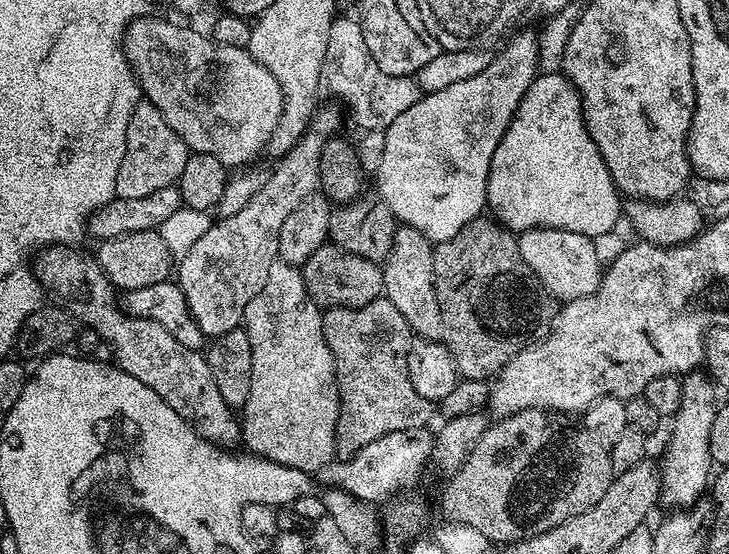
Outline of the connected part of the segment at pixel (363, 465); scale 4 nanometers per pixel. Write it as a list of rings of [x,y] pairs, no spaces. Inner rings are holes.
[[[431,427],[394,430],[390,434],[382,434],[382,438],[376,439],[375,442],[362,446],[362,450],[358,450],[353,456],[337,458],[322,466],[318,480],[321,480],[321,485],[330,488],[342,488],[359,500],[391,501],[404,494],[399,492],[404,492],[419,482],[428,459],[430,462],[433,456],[434,432]]]

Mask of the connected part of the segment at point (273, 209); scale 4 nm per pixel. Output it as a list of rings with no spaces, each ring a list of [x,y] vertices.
[[[321,107],[312,117],[312,123],[309,124],[308,131],[301,136],[300,141],[275,163],[277,164],[276,169],[271,169],[268,181],[264,183],[262,190],[258,190],[258,194],[254,194],[254,198],[250,198],[250,202],[246,202],[246,206],[242,206],[242,210],[238,210],[238,214],[212,222],[194,246],[186,251],[184,256],[179,257],[178,276],[180,272],[180,277],[178,277],[178,283],[186,298],[186,306],[194,318],[194,322],[198,322],[205,337],[215,338],[241,327],[244,324],[246,306],[250,306],[254,294],[258,294],[258,290],[262,290],[262,286],[266,286],[266,274],[270,274],[270,266],[276,263],[280,254],[278,230],[282,230],[282,222],[286,222],[286,217],[300,203],[306,202],[308,196],[317,191],[317,168],[323,144],[341,131],[341,109],[336,108]]]

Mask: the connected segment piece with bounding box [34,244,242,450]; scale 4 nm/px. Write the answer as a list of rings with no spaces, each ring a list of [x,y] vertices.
[[[53,244],[50,248],[41,248],[34,256],[34,271],[36,279],[40,282],[40,287],[44,289],[49,297],[57,296],[59,303],[67,308],[77,321],[84,320],[91,331],[99,334],[101,341],[112,351],[111,359],[116,367],[121,368],[126,374],[138,378],[162,402],[166,402],[174,410],[174,414],[181,416],[187,424],[200,435],[201,440],[215,444],[225,450],[235,449],[235,444],[239,445],[242,440],[240,431],[240,420],[237,413],[226,402],[222,402],[222,393],[218,390],[218,385],[214,382],[214,374],[210,374],[208,357],[203,351],[195,348],[182,346],[170,330],[158,326],[158,322],[148,320],[144,316],[132,316],[118,303],[118,292],[114,285],[108,281],[102,266],[96,260],[95,255],[79,252],[79,247]]]

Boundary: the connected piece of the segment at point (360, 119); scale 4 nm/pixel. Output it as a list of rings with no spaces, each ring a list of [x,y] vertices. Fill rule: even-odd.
[[[344,14],[337,15],[330,26],[330,38],[326,46],[326,58],[320,75],[322,88],[329,92],[352,115],[354,123],[364,132],[383,132],[402,114],[402,110],[410,110],[414,102],[421,98],[421,91],[416,86],[415,79],[406,76],[391,76],[374,62],[370,50],[366,46],[364,28],[359,19],[352,20]]]

